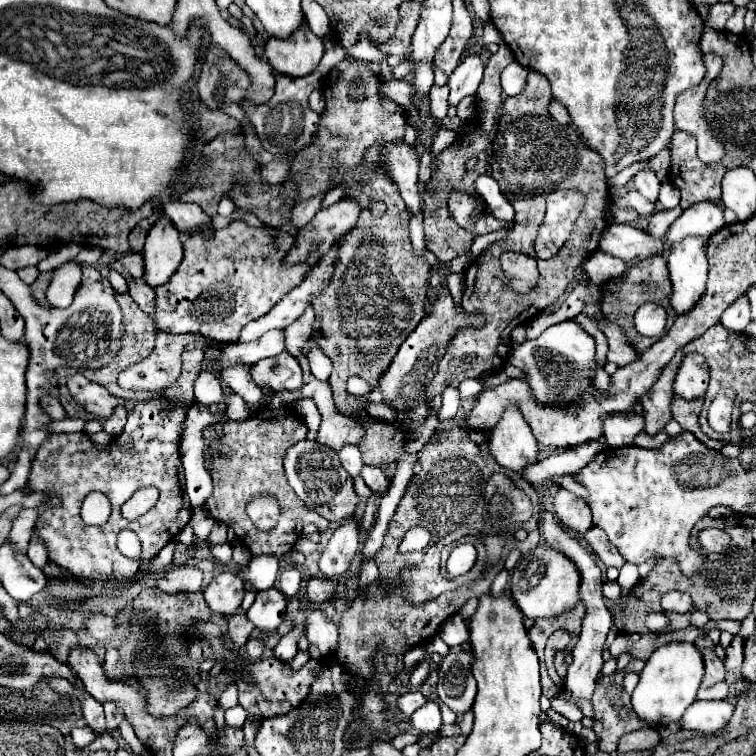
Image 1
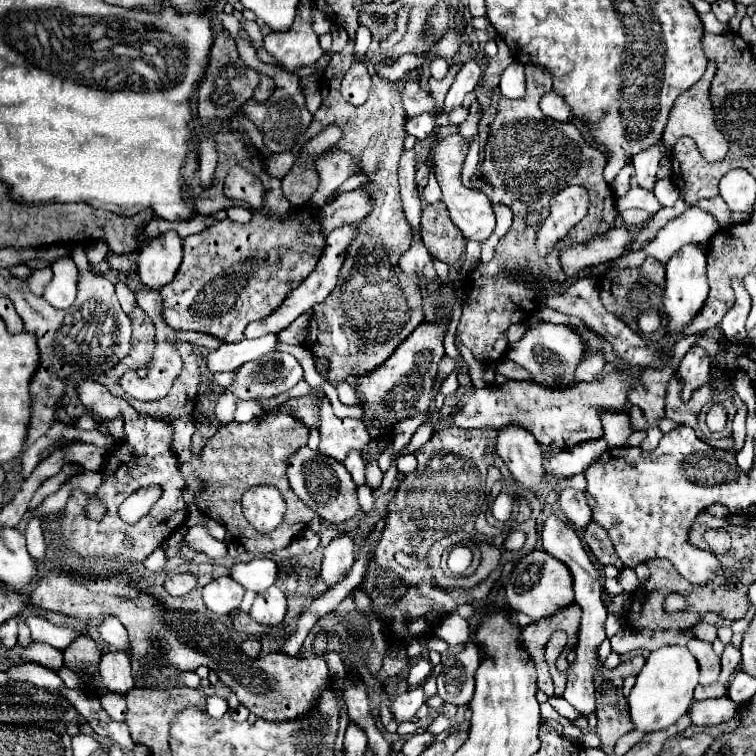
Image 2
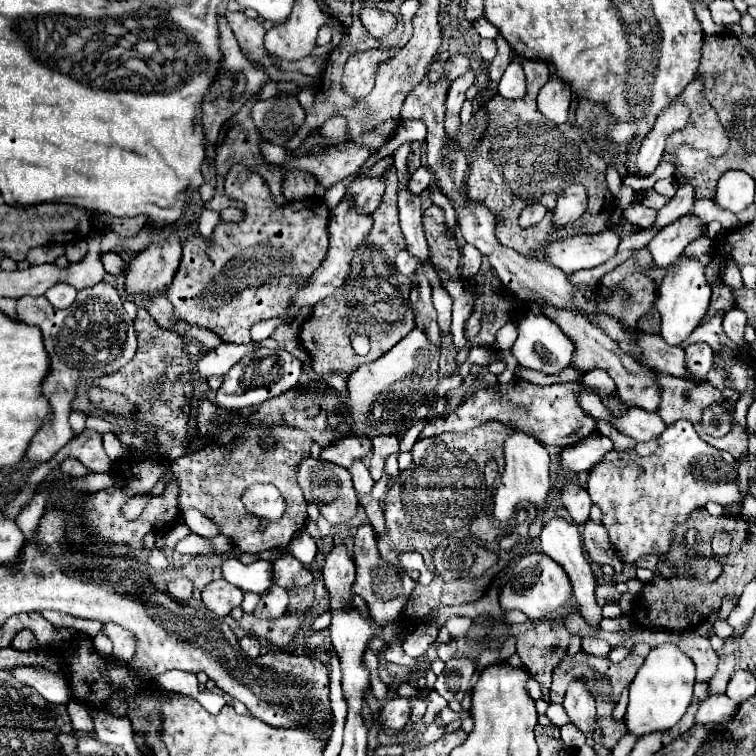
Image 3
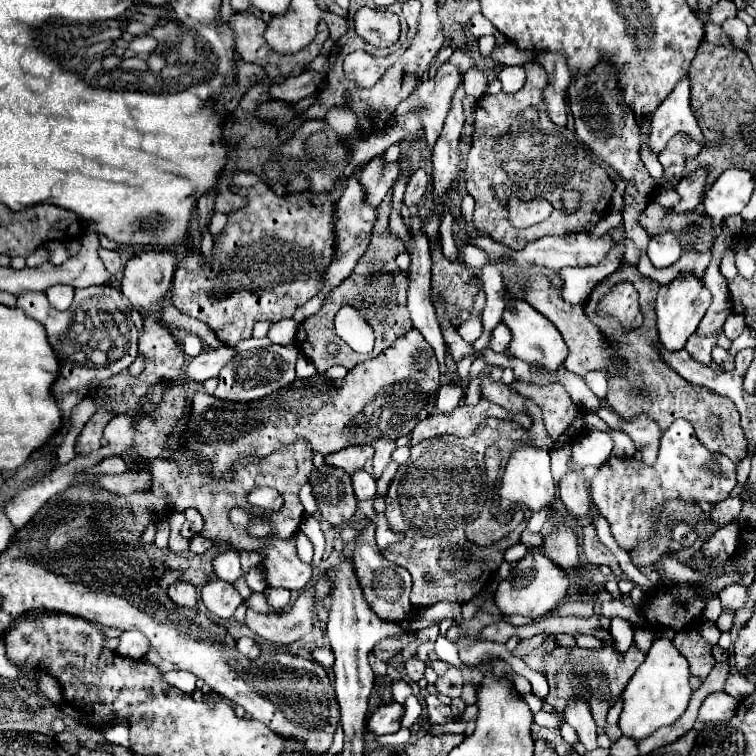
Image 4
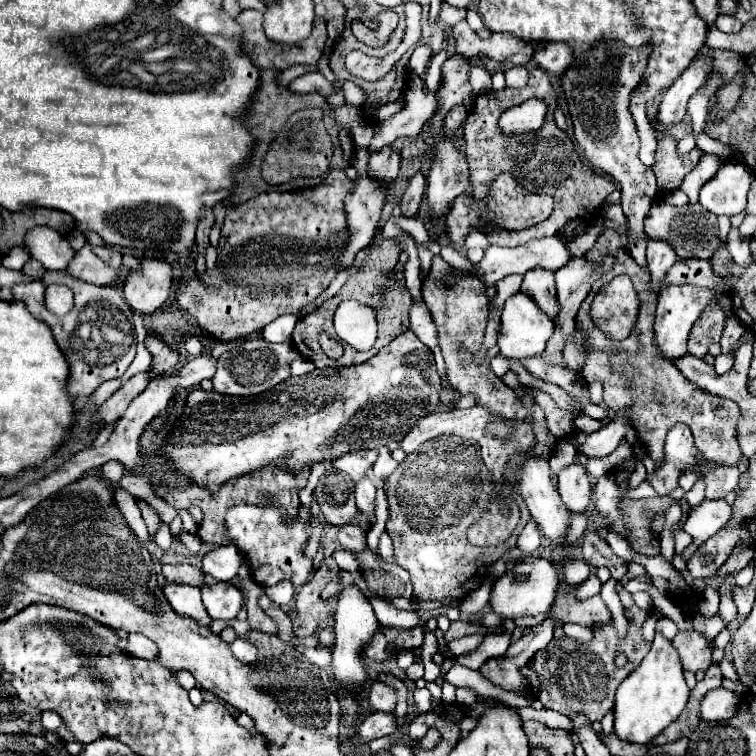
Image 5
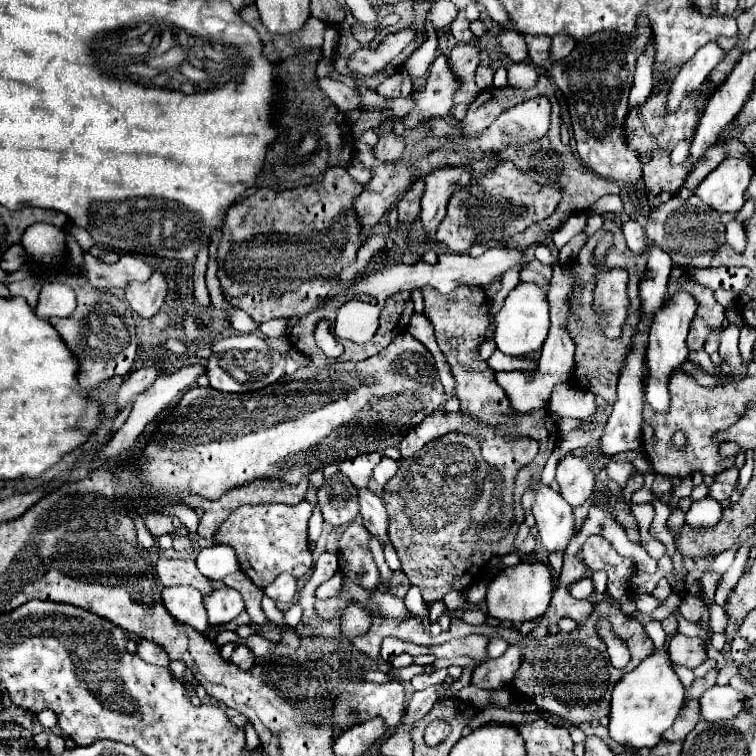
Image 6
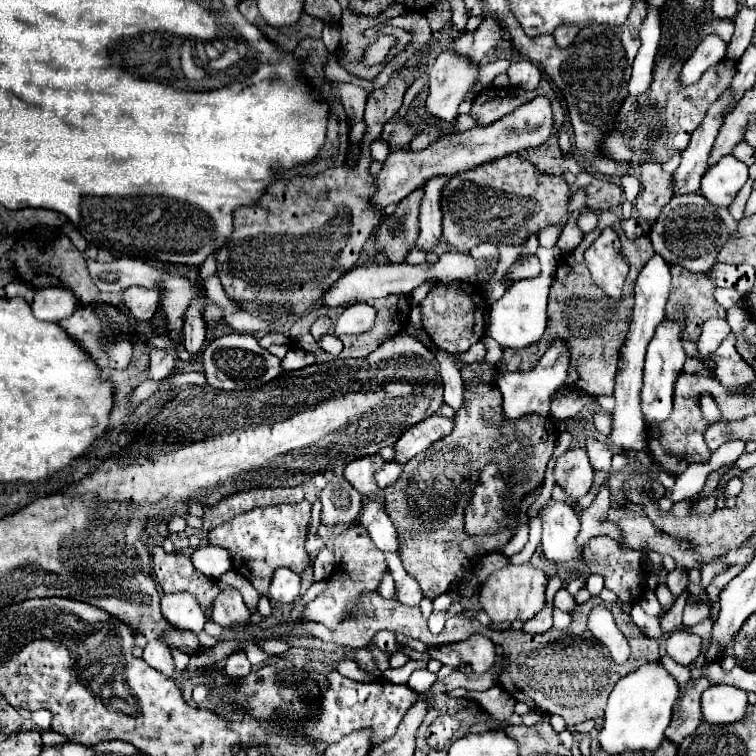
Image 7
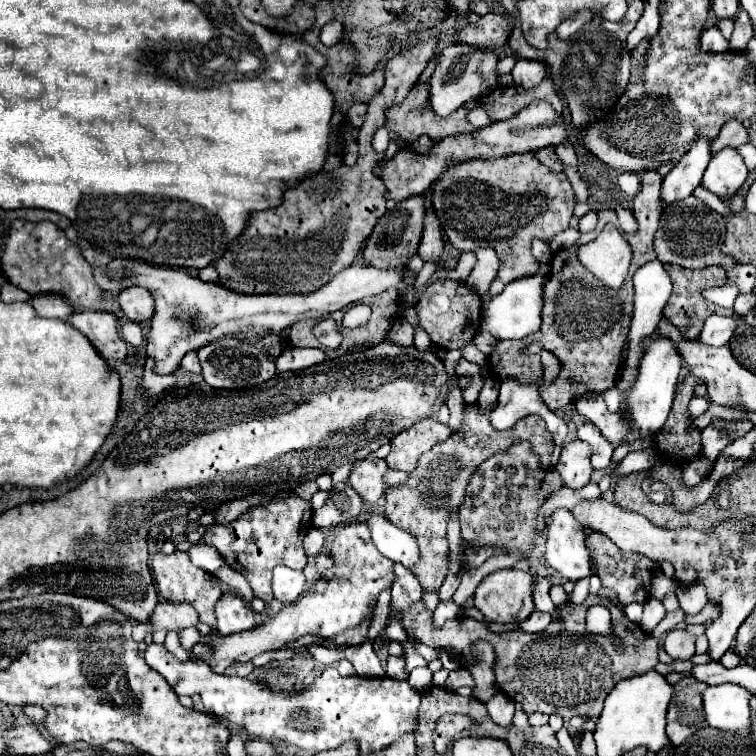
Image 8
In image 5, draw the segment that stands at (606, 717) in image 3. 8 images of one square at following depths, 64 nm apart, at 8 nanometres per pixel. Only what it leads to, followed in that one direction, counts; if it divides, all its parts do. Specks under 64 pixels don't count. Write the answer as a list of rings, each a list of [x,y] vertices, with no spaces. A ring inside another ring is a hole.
[[[610,620],[606,624],[598,622],[592,626],[590,642],[578,642],[568,636],[564,636],[562,640],[552,640],[544,650],[538,650],[528,662],[528,668],[534,670],[542,682],[542,690],[536,692],[534,696],[544,704],[544,708],[556,710],[568,718],[576,716],[578,712],[584,714],[590,722],[600,722],[604,714],[612,710],[614,692],[618,684],[644,660],[648,650],[650,642],[642,638],[642,628],[634,622],[630,622],[628,634],[624,638],[618,636]],[[616,652],[624,652],[628,656],[628,664],[624,668],[616,668],[614,664]]]

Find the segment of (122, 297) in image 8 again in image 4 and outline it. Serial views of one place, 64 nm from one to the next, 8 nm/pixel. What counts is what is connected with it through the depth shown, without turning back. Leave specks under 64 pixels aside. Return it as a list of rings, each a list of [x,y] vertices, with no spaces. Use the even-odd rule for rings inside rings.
[[[166,250],[140,252],[126,262],[120,290],[134,308],[152,308],[170,292],[174,268],[176,258]]]

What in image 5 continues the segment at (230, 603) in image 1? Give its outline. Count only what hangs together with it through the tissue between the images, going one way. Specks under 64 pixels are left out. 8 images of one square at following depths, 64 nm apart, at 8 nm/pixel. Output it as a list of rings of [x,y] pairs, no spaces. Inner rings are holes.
[[[218,582],[202,590],[202,602],[212,620],[234,620],[242,608],[242,594],[232,584]]]

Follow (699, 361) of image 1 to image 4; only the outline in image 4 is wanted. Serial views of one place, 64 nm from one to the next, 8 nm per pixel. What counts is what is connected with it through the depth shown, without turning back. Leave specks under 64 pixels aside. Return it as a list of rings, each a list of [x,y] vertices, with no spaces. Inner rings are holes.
[[[692,334],[688,338],[688,344],[686,344],[686,350],[690,352],[692,358],[704,362],[704,364],[710,364],[710,350],[716,346],[718,342],[718,336],[716,334],[710,334],[710,336],[700,336],[700,334]]]

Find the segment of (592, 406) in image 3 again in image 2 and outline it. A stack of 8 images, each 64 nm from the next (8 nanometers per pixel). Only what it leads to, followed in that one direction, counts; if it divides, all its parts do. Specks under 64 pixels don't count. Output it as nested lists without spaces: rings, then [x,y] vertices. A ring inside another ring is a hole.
[[[600,410],[600,420],[602,420],[602,428],[604,428],[604,440],[608,440],[610,446],[624,446],[626,438],[632,434],[628,414]]]

